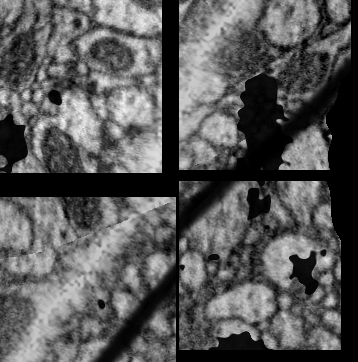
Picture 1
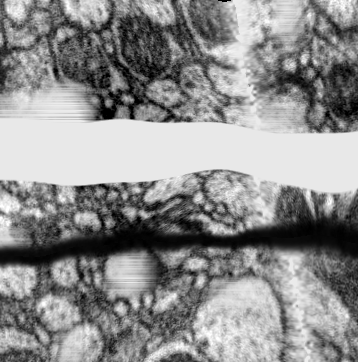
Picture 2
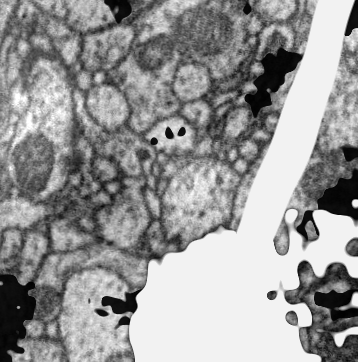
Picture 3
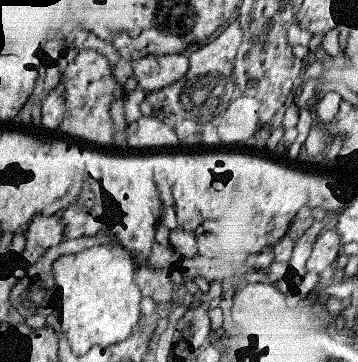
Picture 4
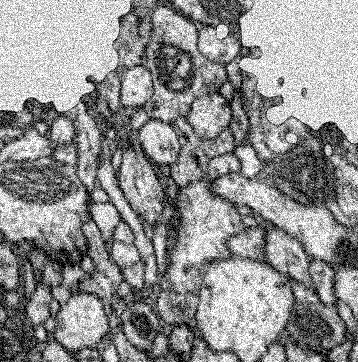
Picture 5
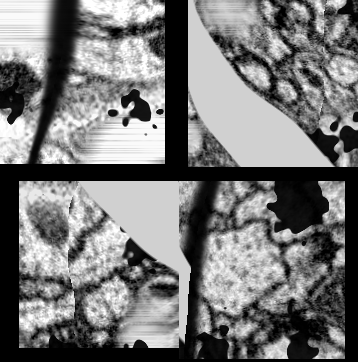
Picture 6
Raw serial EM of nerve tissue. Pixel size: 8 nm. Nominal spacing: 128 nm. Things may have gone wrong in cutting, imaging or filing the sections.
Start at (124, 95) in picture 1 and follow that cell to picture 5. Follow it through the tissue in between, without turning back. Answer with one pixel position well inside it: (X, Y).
(208, 116)

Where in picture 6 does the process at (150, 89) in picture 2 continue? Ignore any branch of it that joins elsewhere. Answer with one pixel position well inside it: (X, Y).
(344, 70)

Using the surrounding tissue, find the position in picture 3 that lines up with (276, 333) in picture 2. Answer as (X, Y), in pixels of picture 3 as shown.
(64, 315)

